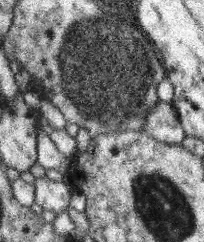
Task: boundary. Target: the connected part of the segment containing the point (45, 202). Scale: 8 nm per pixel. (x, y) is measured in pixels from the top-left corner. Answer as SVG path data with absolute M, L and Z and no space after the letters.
M47 176L35 179L35 202L42 207L54 211L57 215L66 212L71 202L71 187L63 182L54 181Z

